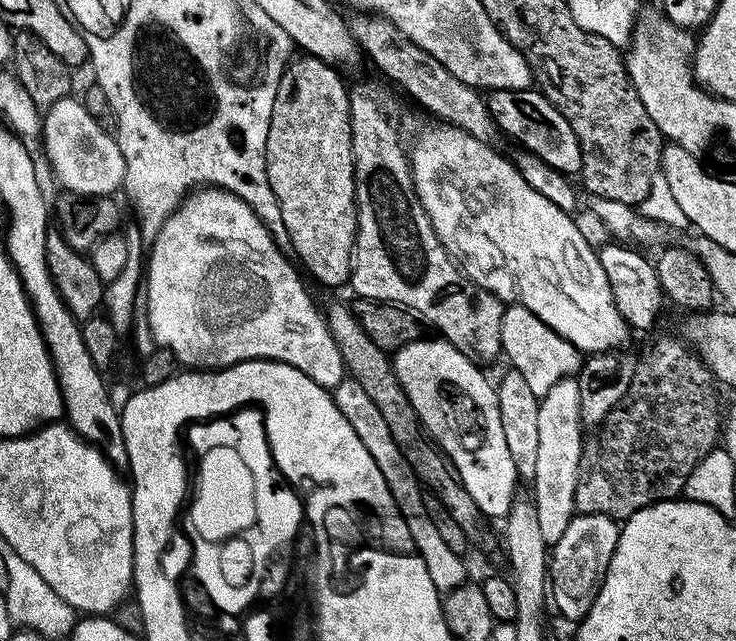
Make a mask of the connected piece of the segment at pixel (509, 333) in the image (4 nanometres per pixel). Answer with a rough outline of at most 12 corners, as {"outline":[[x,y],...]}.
{"outline":[[521,304],[500,345],[538,397],[573,377],[582,354]]}

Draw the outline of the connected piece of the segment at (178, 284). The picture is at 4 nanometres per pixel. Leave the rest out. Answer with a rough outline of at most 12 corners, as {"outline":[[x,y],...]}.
{"outline":[[225,188],[146,256],[157,345],[192,370],[276,360],[336,389],[301,273]]}

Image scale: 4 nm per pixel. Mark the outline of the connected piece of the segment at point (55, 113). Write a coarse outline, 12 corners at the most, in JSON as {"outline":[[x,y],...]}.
{"outline":[[66,95],[41,133],[65,191],[112,196],[123,187],[121,148]]}

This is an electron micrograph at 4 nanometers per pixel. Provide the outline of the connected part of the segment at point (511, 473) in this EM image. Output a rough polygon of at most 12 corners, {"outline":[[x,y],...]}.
{"outline":[[449,340],[395,349],[417,418],[483,517],[519,477],[497,389]]}

